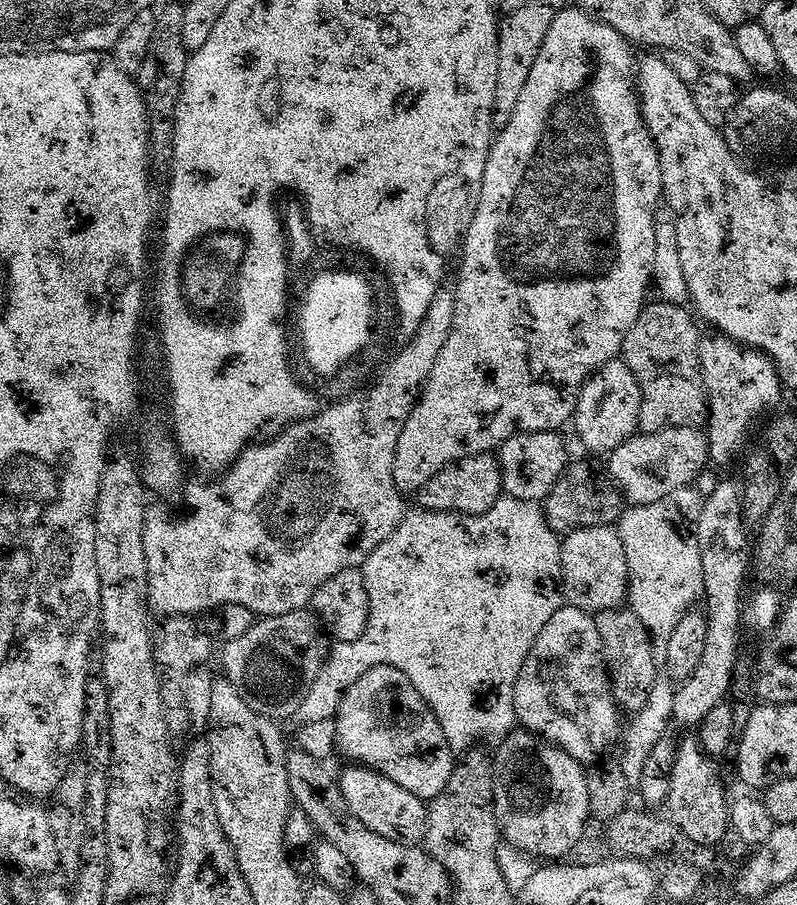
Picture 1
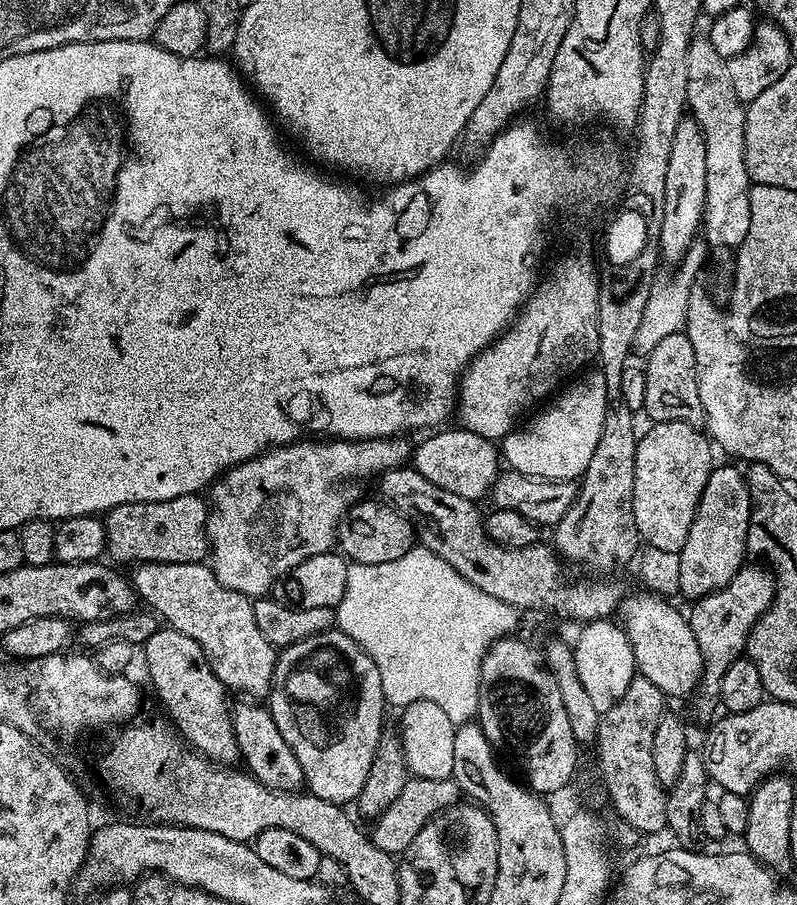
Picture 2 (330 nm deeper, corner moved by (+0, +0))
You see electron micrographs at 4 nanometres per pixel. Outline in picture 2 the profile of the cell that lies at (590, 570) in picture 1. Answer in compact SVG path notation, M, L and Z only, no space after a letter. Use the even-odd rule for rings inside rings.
M647 590L639 591L633 596L625 595L618 609L619 623L630 638L630 646L634 650L637 673L650 678L650 682L654 682L654 686L658 686L665 697L691 697L697 691L700 672L704 667L698 642L694 642L694 630L690 630L688 625L688 617L665 597Z

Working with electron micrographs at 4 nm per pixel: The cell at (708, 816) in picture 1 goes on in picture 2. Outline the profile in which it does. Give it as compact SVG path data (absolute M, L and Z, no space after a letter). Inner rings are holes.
M751 566L740 568L738 574L734 574L734 578L730 578L730 582L726 582L726 586L722 586L716 592L695 601L691 605L692 612L687 613L688 625L690 630L694 630L694 642L698 642L698 650L702 656L702 666L704 667L700 672L698 691L694 696L696 708L700 712L708 712L712 707L717 707L720 699L722 674L726 674L726 670L730 670L730 662L741 659L745 655L748 639L758 618L772 605L772 599L776 593L776 582L773 573L767 567L764 568L751 568Z

